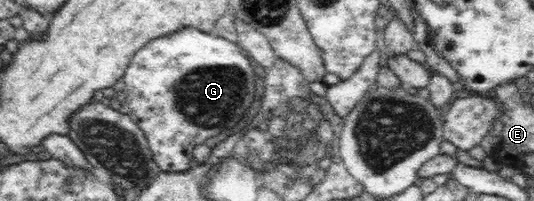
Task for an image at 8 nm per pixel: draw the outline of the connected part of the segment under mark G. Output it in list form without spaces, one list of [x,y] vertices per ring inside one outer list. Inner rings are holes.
[[[184,27],[143,45],[128,63],[123,92],[126,93],[125,103],[130,108],[129,116],[145,133],[152,157],[161,171],[188,171],[196,145],[234,127],[254,101],[257,76],[250,59],[240,51],[237,43],[214,32]]]

